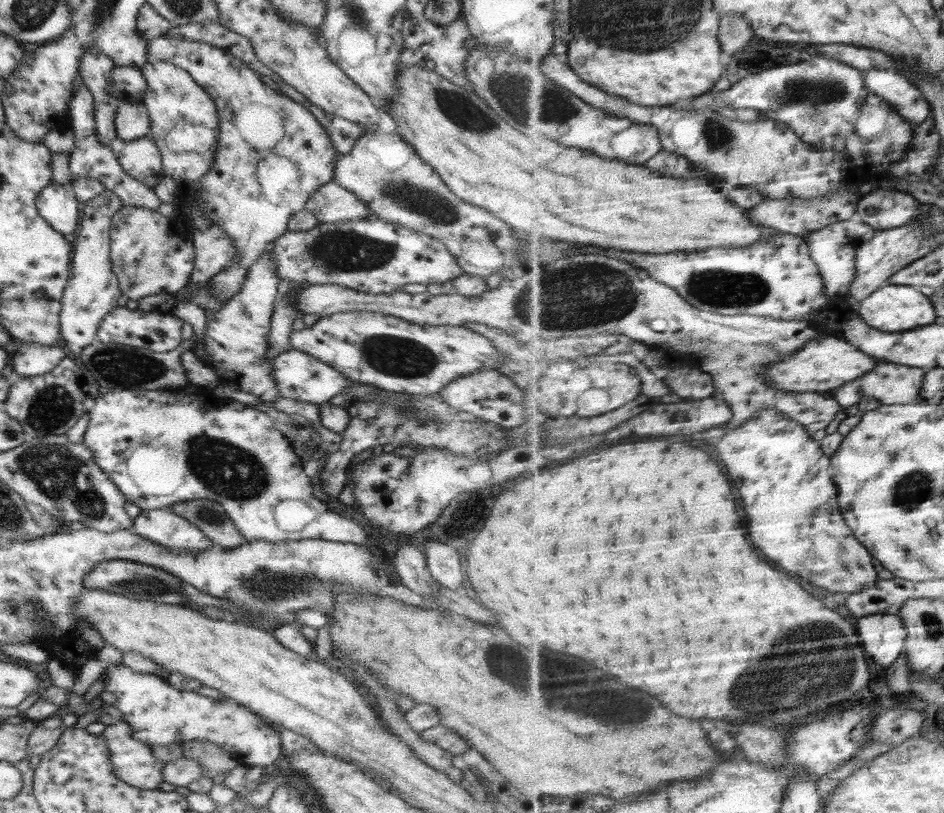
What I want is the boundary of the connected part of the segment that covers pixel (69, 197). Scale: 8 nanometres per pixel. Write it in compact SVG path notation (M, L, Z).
M51 182L36 196L38 213L56 232L74 237L81 220L81 202L70 185Z

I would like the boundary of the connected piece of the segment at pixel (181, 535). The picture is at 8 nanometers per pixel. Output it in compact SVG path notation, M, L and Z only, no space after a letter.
M168 508L141 509L140 514L133 519L130 530L180 553L198 553L214 547L210 539L189 523L186 518L174 514Z

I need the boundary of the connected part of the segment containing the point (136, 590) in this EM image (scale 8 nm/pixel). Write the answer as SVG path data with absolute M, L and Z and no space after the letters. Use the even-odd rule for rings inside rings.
M106 560L98 562L89 574L84 576L84 588L102 589L117 595L126 595L132 599L152 600L156 602L165 602L175 605L185 604L186 598L182 594L181 578L161 569L160 567L150 566L144 563L134 562L132 560Z

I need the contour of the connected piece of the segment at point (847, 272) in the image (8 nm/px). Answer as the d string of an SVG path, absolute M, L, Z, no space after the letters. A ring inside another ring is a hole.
M852 218L837 222L823 228L822 230L808 234L808 240L812 250L812 257L820 265L824 281L826 281L826 293L836 296L840 294L848 295L851 292L852 284L856 282L856 272L858 272L858 248L859 244L866 244L876 236L878 230L863 220Z

